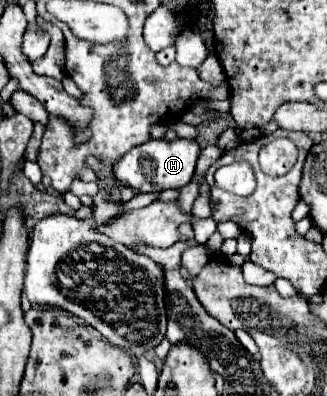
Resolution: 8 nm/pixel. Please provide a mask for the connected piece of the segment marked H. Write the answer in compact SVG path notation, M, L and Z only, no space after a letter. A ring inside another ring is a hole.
M150 139L150 141L146 141L146 145L138 145L138 147L130 149L130 153L126 153L126 157L122 157L122 161L118 161L118 165L114 165L114 175L122 185L134 189L136 193L180 189L180 187L188 185L190 179L194 177L198 155L200 155L200 147L196 141Z

